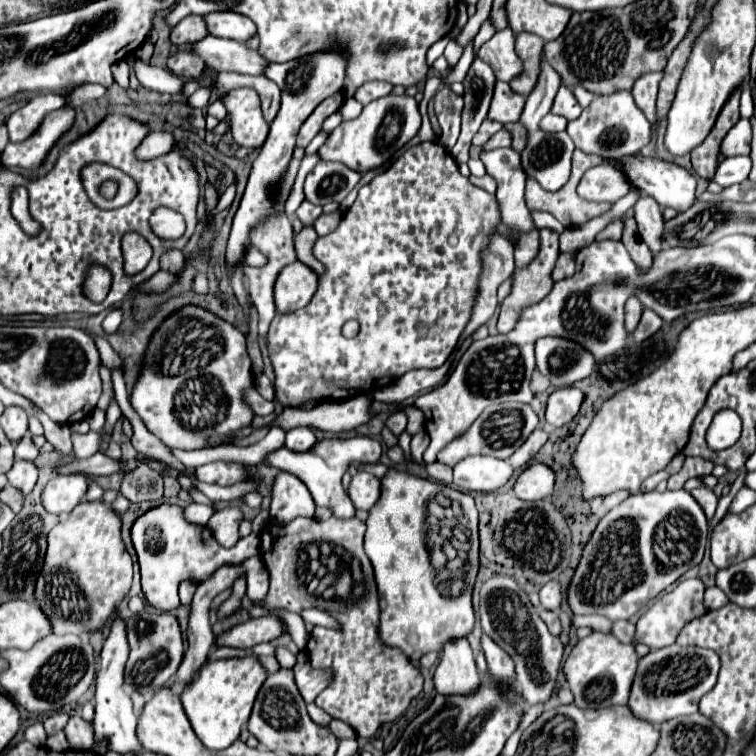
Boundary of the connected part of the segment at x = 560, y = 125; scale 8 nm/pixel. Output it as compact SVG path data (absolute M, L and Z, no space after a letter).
M547 114L541 120L541 130L545 130L545 132L561 132L561 130L565 130L565 126L567 126L565 118L555 116L555 114Z

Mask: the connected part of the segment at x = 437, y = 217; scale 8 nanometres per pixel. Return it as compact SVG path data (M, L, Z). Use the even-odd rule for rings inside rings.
M421 142L417 146L411 146L403 156L399 156L393 162L391 168L377 174L369 184L365 184L359 190L355 204L343 214L343 220L337 226L337 230L333 230L333 234L317 238L317 242L313 246L313 256L325 266L325 274L319 276L319 284L317 284L317 292L313 294L313 300L303 310L297 310L291 314L277 314L273 318L267 342L269 342L271 366L275 372L275 398L283 406L299 408L305 402L315 402L315 400L325 400L325 402L327 400L345 400L345 398L359 396L359 394L371 396L373 392L381 390L383 386L393 384L397 378L401 378L409 370L439 368L453 352L461 332L465 330L465 322L469 322L469 314L473 310L473 302L477 298L477 286L479 286L479 278L481 278L481 254L485 252L485 246L489 246L489 234L497 228L499 222L501 222L501 212L497 210L497 198L493 194L473 186L469 182L469 178L465 178L459 172L457 162L443 146L439 146L437 142ZM351 318L359 320L361 330L355 338L347 340L341 334L341 326Z

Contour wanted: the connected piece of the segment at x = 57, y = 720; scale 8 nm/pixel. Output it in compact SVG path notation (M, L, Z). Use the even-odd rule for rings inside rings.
M67 712L51 714L51 716L45 718L45 722L43 722L43 724L45 724L45 732L47 732L47 734L53 734L53 732L57 732L57 730L63 730L69 718L71 718L71 714L67 714Z

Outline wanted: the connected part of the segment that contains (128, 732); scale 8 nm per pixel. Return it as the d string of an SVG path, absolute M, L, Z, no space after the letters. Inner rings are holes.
M115 614L113 616L113 626L111 626L111 634L103 644L101 650L101 668L97 672L97 680L95 680L95 740L109 740L109 750L113 752L141 752L141 744L137 740L135 728L137 728L137 714L133 712L133 704L129 694L123 690L123 668L127 662L127 654L129 654L129 644L127 644L127 636L125 636L125 622Z

